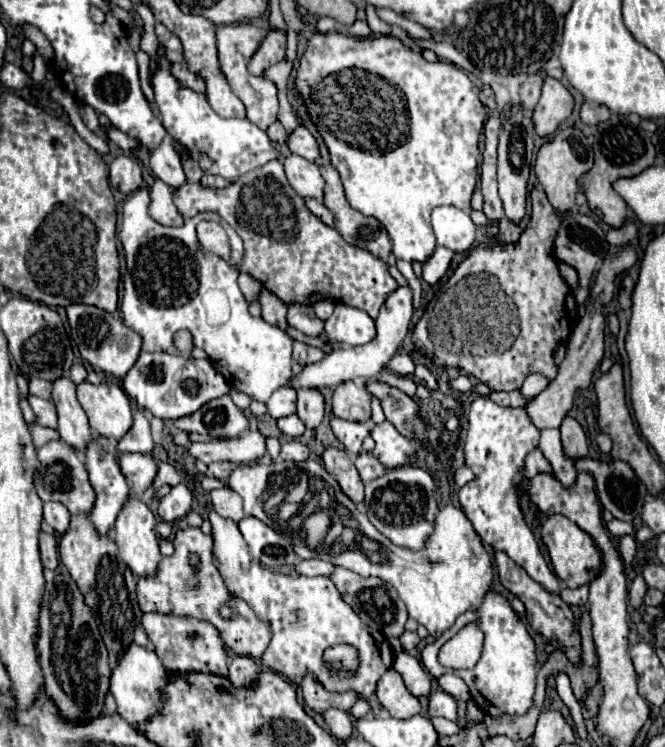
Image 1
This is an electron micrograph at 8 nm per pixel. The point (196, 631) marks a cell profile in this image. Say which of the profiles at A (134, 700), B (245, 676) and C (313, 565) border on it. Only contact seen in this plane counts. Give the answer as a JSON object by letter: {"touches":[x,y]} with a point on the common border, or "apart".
{"A":{"touches":[160,659]},"B":{"touches":[227,666]},"C":"apart"}

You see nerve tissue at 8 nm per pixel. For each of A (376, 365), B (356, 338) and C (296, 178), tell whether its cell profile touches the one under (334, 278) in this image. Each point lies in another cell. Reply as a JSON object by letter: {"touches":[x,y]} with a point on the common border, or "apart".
{"A":{"touches":[384,301]},"B":{"touches":[355,307]},"C":{"touches":[289,181]}}

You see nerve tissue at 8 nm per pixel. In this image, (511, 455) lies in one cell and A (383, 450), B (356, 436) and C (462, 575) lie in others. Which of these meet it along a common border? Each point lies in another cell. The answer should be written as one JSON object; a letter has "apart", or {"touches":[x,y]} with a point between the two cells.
{"A":"apart","B":"apart","C":{"touches":[472,526]}}

